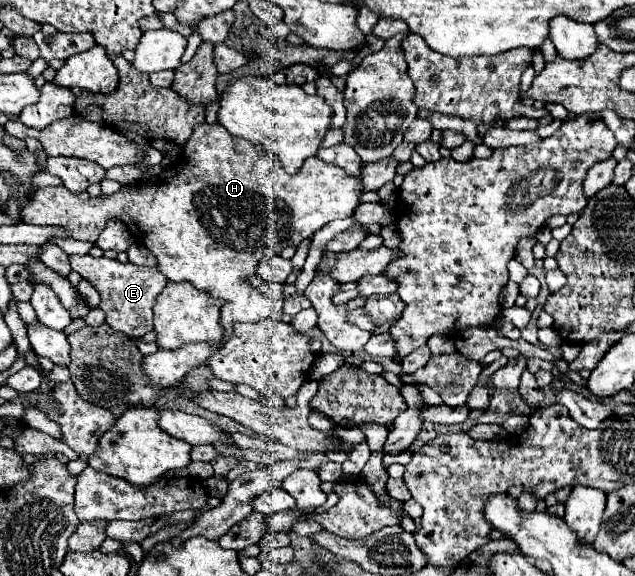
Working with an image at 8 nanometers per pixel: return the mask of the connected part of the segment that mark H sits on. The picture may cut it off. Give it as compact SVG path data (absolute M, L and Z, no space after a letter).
M203 122L203 124L199 124L199 128L195 128L195 132L191 134L191 140L187 140L187 144L183 146L181 160L179 160L173 168L163 170L159 176L153 176L153 178L149 178L149 180L137 182L137 184L133 184L133 186L123 186L117 194L111 194L111 196L97 196L97 198L91 198L87 192L67 192L67 188L63 188L63 186L41 188L39 192L33 194L33 200L25 206L25 210L21 210L21 216L25 216L25 222L27 222L27 224L67 228L67 230L71 232L71 238L83 240L83 242L91 242L91 244L97 242L101 230L107 226L109 220L113 220L113 218L115 218L115 220L121 220L121 222L129 228L129 232L135 236L135 240L137 240L139 244L147 246L147 248L155 254L155 258L159 260L159 272L161 272L167 280L171 280L171 282L187 280L187 282L191 282L195 288L201 288L201 290L209 292L213 298L223 298L223 300L227 302L227 304L223 306L223 312L221 312L221 318L219 318L219 320L221 320L219 324L221 324L221 328L223 328L223 340L221 340L219 346L213 346L213 344L204 342L190 343L185 344L183 348L177 348L177 350L157 350L155 354L145 356L145 360L143 360L143 370L145 370L145 374L151 378L153 384L157 384L157 386L161 386L161 388L167 388L167 386L177 384L179 380L183 380L191 368L197 368L199 364L205 364L207 358L211 358L211 354L217 352L217 350L223 346L223 342L227 342L227 340L231 338L231 332L233 332L233 324L235 324L235 322L259 322L259 320L267 320L267 318L279 318L279 316L281 316L281 310L277 308L277 304L275 304L273 300L269 300L267 296L261 296L261 292L257 292L257 290L251 288L251 286L237 286L237 284L241 284L243 278L255 274L255 266L257 266L257 262L259 262L261 258L267 258L267 256L273 256L273 254L281 254L287 246L299 246L301 240L311 238L319 228L323 228L327 222L331 222L331 220L335 220L335 218L349 218L349 216L353 216L353 214L355 214L355 208L361 204L361 194L363 194L363 184L359 184L359 178L349 176L345 170L341 170L341 168L337 168L337 166L333 166L333 164L327 164L327 162L323 162L323 160L319 160L319 158L307 158L305 164L301 166L301 172L291 176L291 174L287 174L287 172L283 170L279 158L277 158L275 154L269 154L269 152L265 152L263 148L259 148L259 144L251 144L249 140L231 136L227 130L221 128L219 122L217 122L217 124L207 124L207 122Z

